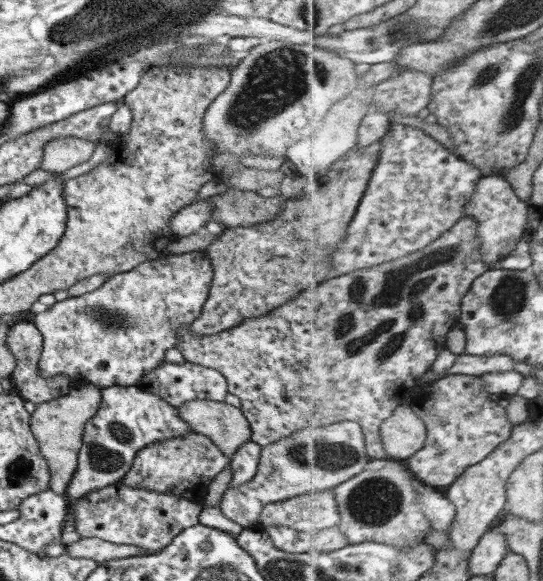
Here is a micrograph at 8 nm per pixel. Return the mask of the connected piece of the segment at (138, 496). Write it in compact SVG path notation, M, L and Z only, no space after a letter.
M123 480L101 487L72 504L73 525L81 538L100 538L118 545L135 545L147 551L164 549L183 529L199 523L204 506L190 497L132 487Z

